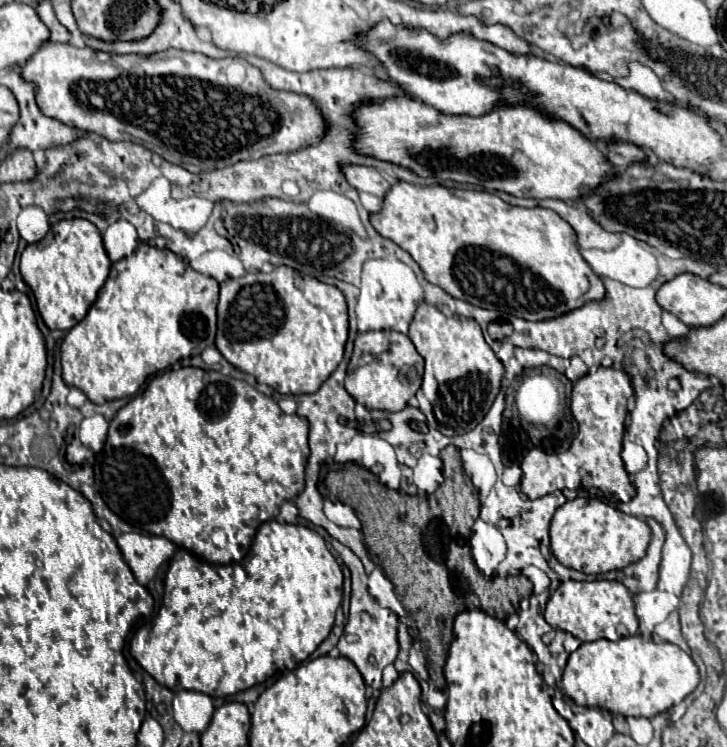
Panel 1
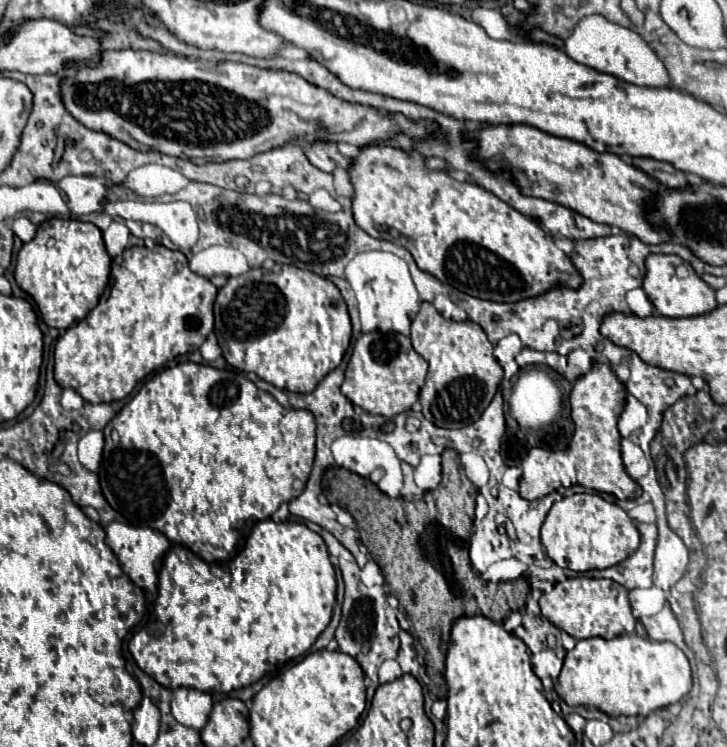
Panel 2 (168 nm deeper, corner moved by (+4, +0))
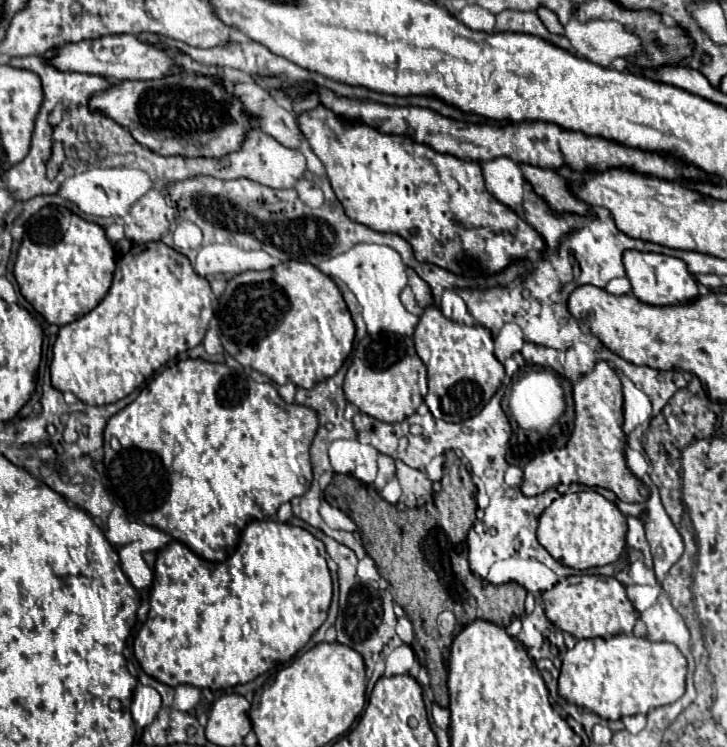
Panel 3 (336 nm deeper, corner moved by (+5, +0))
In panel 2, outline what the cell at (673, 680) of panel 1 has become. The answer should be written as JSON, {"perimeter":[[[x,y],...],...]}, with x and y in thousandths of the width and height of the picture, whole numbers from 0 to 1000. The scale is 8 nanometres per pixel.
{"perimeter":[[[878,850],[845,855],[812,853],[792,861],[776,880],[765,928],[781,944],[812,944],[836,960],[883,957],[933,941],[952,920],[952,898],[944,877],[927,861],[905,861]]]}

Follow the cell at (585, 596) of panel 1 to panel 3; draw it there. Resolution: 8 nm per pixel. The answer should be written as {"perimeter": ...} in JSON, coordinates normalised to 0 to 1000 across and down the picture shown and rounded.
{"perimeter":[[[829,770],[777,772],[758,791],[747,794],[747,807],[752,829],[794,855],[810,855],[810,853],[835,855],[854,847],[868,850],[876,829],[873,815],[860,794],[860,786],[846,772],[829,772]]]}

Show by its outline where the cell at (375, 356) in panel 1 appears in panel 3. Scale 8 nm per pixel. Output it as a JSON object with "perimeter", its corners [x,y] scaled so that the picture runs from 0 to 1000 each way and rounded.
{"perimeter":[[[541,446],[499,451],[486,470],[472,523],[480,539],[491,542],[497,553],[521,564],[546,566],[568,556],[587,526],[587,494],[571,473],[568,454]]]}

